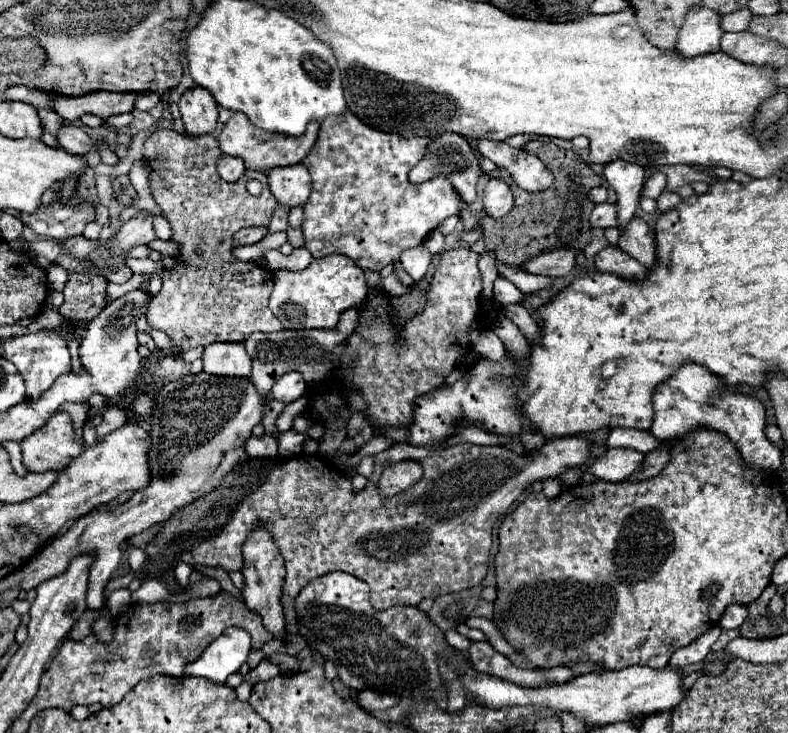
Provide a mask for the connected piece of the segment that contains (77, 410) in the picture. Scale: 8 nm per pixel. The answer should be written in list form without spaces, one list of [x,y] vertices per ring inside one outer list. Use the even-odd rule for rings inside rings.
[[[65,403],[61,409],[67,411],[73,417],[77,439],[83,441],[81,437],[83,437],[83,425],[85,425],[85,419],[87,419],[87,405],[83,405],[83,403]]]

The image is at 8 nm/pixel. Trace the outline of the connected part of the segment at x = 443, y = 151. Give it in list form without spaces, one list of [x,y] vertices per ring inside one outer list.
[[[443,133],[439,137],[433,139],[429,151],[427,151],[427,159],[421,159],[411,171],[409,171],[409,181],[411,183],[423,183],[427,179],[431,179],[431,175],[439,171],[443,175],[449,175],[449,181],[451,185],[455,187],[455,191],[461,195],[461,199],[465,203],[473,203],[477,199],[477,191],[475,191],[475,185],[477,185],[477,179],[481,175],[481,169],[479,169],[479,163],[477,163],[477,155],[475,151],[471,149],[471,145],[467,143],[465,137],[457,135],[457,133]]]

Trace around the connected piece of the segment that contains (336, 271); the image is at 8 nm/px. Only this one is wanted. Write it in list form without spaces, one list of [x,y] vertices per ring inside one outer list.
[[[327,255],[323,259],[313,259],[303,271],[275,273],[275,289],[269,307],[285,329],[333,329],[341,313],[363,303],[367,293],[365,275],[353,259],[345,255]]]

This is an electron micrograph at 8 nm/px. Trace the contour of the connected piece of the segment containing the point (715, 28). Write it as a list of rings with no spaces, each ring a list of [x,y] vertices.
[[[705,7],[691,9],[679,31],[675,51],[685,59],[719,51],[719,41],[723,35],[719,19],[721,15],[715,15],[715,11],[711,9]]]

